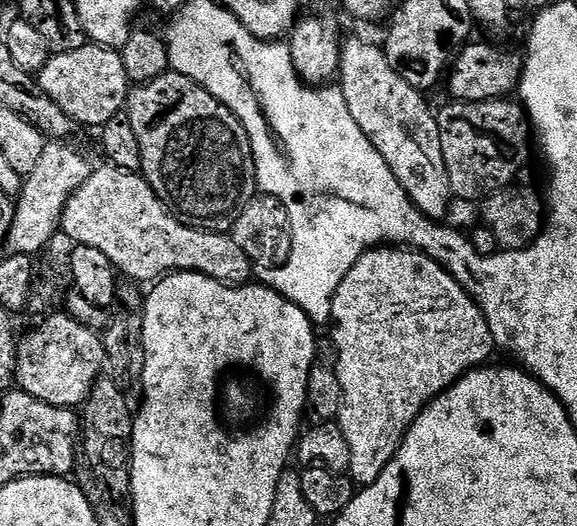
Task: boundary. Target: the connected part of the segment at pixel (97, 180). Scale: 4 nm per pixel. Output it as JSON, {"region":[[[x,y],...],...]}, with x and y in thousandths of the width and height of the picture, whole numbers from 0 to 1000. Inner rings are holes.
{"region":[[[179,316],[180,319],[168,317],[161,325],[158,338],[149,346],[142,346],[142,354],[132,363],[121,376],[121,384],[114,392],[109,414],[106,418],[106,439],[109,447],[116,447],[125,458],[123,462],[142,464],[149,468],[158,468],[166,475],[175,475],[177,483],[187,490],[196,504],[199,504],[203,515],[220,530],[236,534],[243,540],[263,540],[277,530],[284,530],[286,525],[296,523],[300,517],[340,517],[350,519],[357,527],[371,529],[374,534],[385,534],[388,540],[425,540],[435,534],[437,513],[440,513],[440,502],[426,483],[423,475],[412,468],[412,462],[406,458],[397,443],[386,441],[367,441],[367,439],[350,439],[347,433],[333,433],[322,430],[315,424],[305,411],[298,407],[298,401],[284,390],[282,384],[274,376],[270,367],[256,344],[250,340],[248,333],[237,331],[234,327],[220,327],[210,319],[198,319],[192,316]]]}

